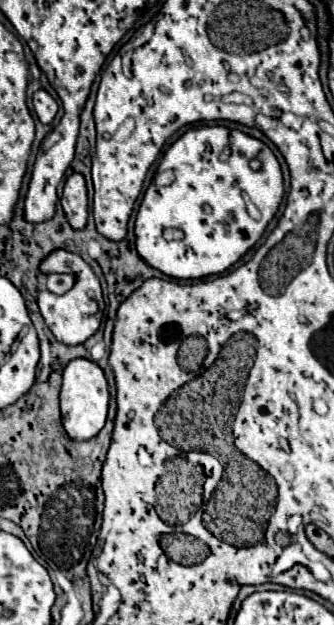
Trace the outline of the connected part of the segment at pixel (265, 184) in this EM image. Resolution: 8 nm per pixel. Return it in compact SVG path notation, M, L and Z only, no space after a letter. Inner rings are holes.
M203 125L203 127L195 127L195 129L189 129L187 133L183 133L165 151L165 155L157 167L157 171L165 171L165 169L171 169L177 175L177 179L169 187L157 187L157 185L147 187L143 201L139 205L139 211L137 211L137 219L135 219L135 247L137 247L139 257L149 267L161 271L163 275L175 277L175 279L201 279L201 277L219 275L219 273L227 271L259 241L265 227L277 213L277 207L280 206L283 193L285 193L281 165L279 165L277 157L273 155L273 151L263 141L243 135L237 129L227 129L223 125ZM227 149L231 149L231 151L225 159L223 151L227 151ZM251 157L261 157L261 161L263 161L261 171L249 169ZM241 193L247 193L251 197L251 201L259 207L259 211L261 211L259 221L255 221L247 215ZM173 227L181 229L185 233L185 237L181 241L167 241L163 237L163 231L173 229Z

